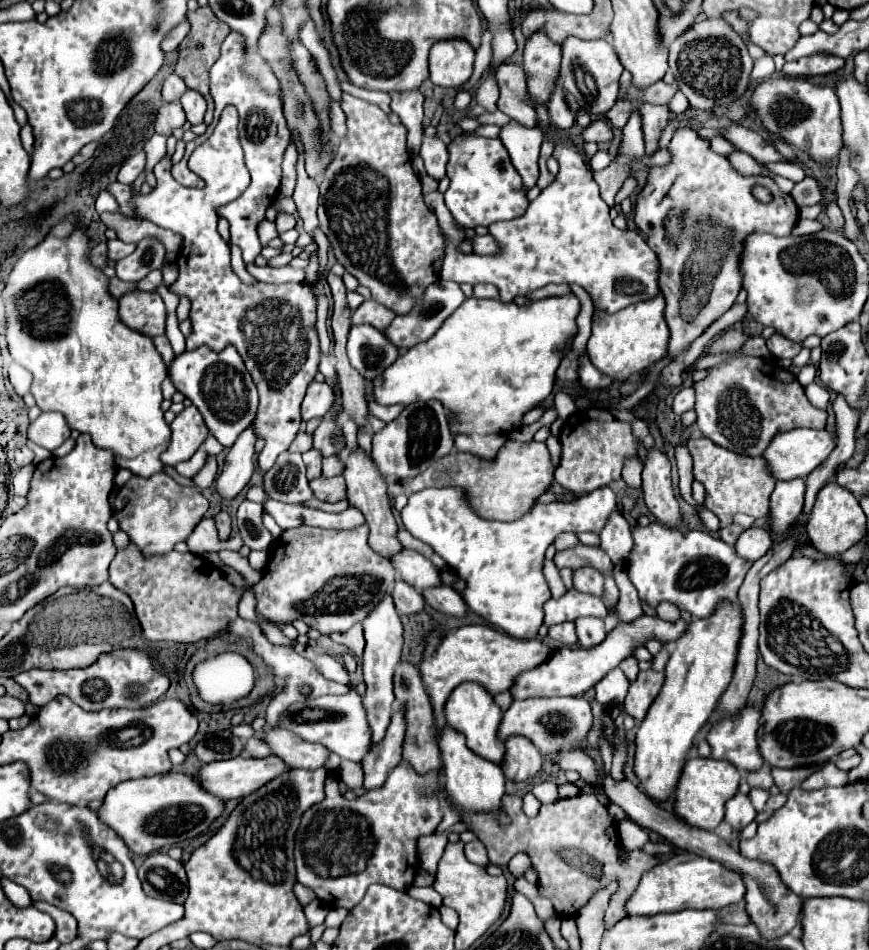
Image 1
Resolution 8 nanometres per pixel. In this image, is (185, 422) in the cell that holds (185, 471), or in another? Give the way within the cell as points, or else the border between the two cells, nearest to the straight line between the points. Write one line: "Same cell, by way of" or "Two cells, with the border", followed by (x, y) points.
Two cells, with the border (176, 468), (178, 463), (191, 459), (192, 455), (203, 446)

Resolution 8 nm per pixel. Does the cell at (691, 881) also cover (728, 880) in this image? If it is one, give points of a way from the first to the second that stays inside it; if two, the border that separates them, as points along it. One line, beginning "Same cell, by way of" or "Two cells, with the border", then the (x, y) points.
Same cell, by way of (709, 875)

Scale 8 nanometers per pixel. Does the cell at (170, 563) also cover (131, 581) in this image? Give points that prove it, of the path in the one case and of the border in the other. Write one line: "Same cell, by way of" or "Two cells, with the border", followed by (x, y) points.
Same cell, by way of (150, 571)

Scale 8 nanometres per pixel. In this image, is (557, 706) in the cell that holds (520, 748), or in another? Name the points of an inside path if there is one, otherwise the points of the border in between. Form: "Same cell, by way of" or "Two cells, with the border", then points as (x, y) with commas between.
Two cells, with the border (505, 742), (510, 737), (513, 736), (522, 736), (523, 738), (529, 739), (538, 748), (538, 751), (543, 755), (543, 758), (545, 760)

